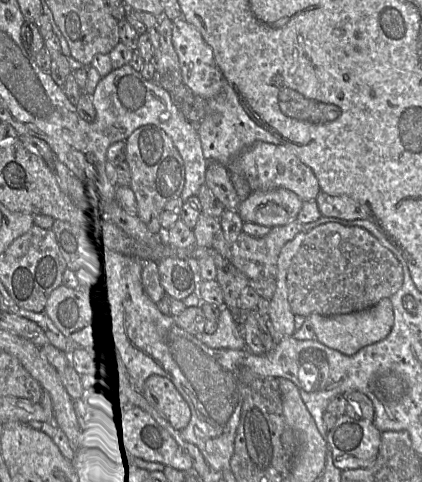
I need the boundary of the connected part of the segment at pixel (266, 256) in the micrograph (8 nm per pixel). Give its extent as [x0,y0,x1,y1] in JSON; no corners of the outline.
[212,220,303,300]

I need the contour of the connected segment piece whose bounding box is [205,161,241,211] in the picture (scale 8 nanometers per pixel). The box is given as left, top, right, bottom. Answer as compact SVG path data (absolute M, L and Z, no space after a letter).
M208 162L205 172L205 184L225 209L235 210L241 202L232 182L228 169L218 162Z

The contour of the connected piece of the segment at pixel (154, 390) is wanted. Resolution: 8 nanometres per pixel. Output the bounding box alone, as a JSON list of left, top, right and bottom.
[142,374,190,431]

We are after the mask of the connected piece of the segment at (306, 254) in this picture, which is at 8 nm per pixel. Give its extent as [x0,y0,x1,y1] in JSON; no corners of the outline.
[286,222,403,317]

